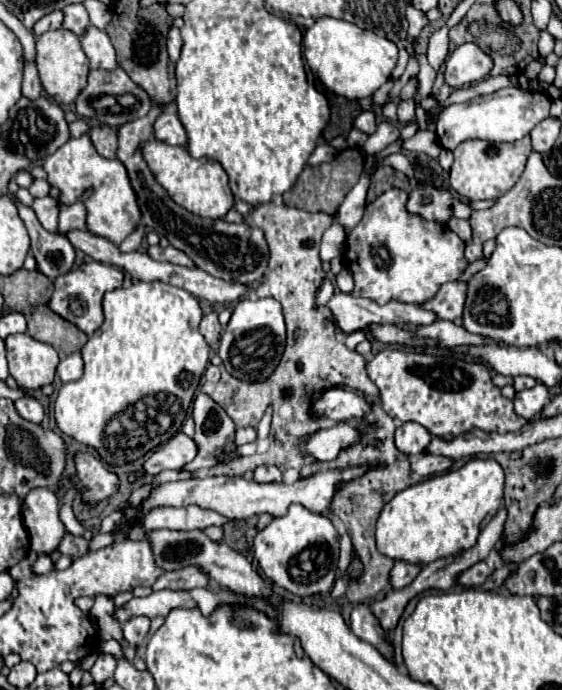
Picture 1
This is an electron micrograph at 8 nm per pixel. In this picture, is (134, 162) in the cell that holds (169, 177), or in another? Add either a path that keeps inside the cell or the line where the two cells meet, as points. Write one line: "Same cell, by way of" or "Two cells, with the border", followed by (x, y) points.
Two cells, with the border (153, 138), (142, 149), (146, 163), (150, 166), (152, 173), (156, 174), (156, 179), (168, 192), (168, 195), (178, 205), (190, 211)

